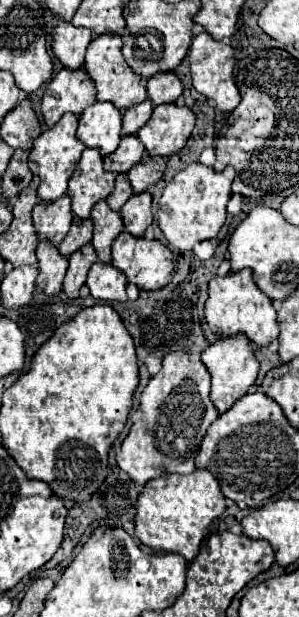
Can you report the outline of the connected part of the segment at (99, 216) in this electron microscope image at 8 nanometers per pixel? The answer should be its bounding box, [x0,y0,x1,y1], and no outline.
[91,201,123,263]

